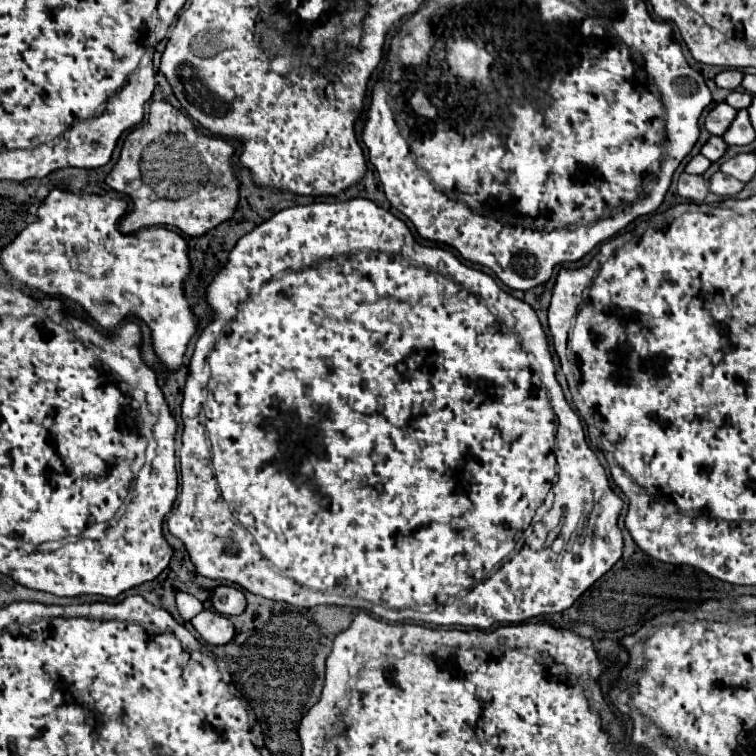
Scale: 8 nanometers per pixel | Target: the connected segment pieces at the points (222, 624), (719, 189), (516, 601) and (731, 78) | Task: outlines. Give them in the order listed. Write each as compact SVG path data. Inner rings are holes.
M214 611L198 613L196 617L192 617L190 623L208 645L226 645L234 637L234 627L230 619Z
M716 171L712 177L710 177L710 183L708 183L710 191L720 195L720 197L734 197L742 187L744 183L730 177L730 175L724 175L722 171Z
M362 197L346 203L310 203L310 205L296 205L282 209L262 225L254 227L236 243L226 267L218 273L218 279L210 283L206 295L210 307L214 309L214 321L202 331L196 343L196 351L190 361L190 375L184 385L184 401L182 401L184 431L182 431L182 449L180 449L182 489L180 489L178 507L168 517L170 533L184 543L190 561L194 563L200 575L218 581L230 581L254 595L274 601L286 601L296 607L348 605L348 607L366 610L375 617L389 622L411 621L446 625L446 627L462 625L474 629L490 629L496 623L522 623L536 615L560 613L568 609L590 585L594 585L594 581L598 581L622 557L624 541L622 541L622 533L618 531L618 515L622 511L622 499L616 493L612 493L602 463L586 443L578 415L572 411L572 407L568 407L562 387L554 379L552 355L548 351L548 341L534 309L526 301L516 299L510 293L502 291L498 283L484 271L468 267L452 251L438 245L420 243L412 235L410 227L402 219L394 217L390 211ZM360 249L374 249L392 255L374 255L374 251L360 251ZM232 317L234 323L230 323L226 331L222 331L222 327ZM202 409L206 418L205 429L198 417ZM553 485L552 509L540 522L532 525L532 534L524 538L523 532L531 526L536 511L543 504L548 493L552 492ZM559 529L559 536L562 539L554 535L553 530ZM518 539L525 540L524 545L518 551L518 555L511 557Z
M726 69L726 71L720 71L718 75L716 75L716 85L718 87L724 87L724 89L738 89L740 87L740 81L742 81L742 71L738 71L738 69Z

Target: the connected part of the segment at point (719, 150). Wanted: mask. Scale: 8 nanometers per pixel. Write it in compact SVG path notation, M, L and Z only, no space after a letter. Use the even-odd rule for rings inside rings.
M710 137L706 143L704 143L704 147L702 147L702 155L704 157L708 157L710 161L718 161L722 155L724 155L724 151L726 151L726 143L724 143L724 139L722 137Z

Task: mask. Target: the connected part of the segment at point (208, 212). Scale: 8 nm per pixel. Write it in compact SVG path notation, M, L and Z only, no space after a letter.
M166 101L150 103L148 121L144 121L140 127L132 129L126 135L120 159L106 177L106 183L118 193L130 195L134 201L132 213L128 215L128 219L124 219L128 233L138 231L144 225L172 225L194 237L204 235L208 229L232 217L238 205L238 183L230 165L230 155L234 153L234 147L226 139L216 135L196 135L192 121Z

